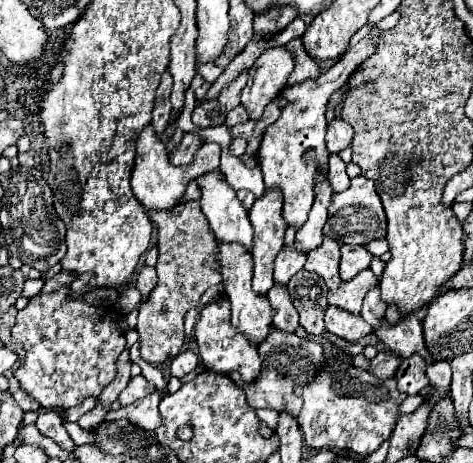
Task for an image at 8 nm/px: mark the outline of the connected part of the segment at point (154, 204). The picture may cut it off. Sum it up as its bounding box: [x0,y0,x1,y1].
[131,124,219,210]

